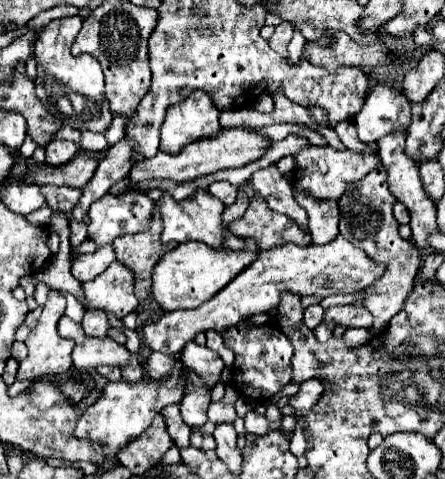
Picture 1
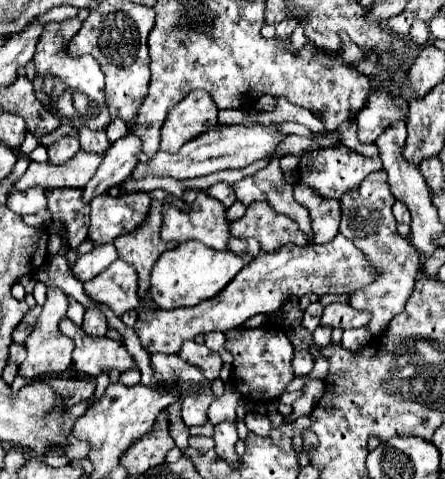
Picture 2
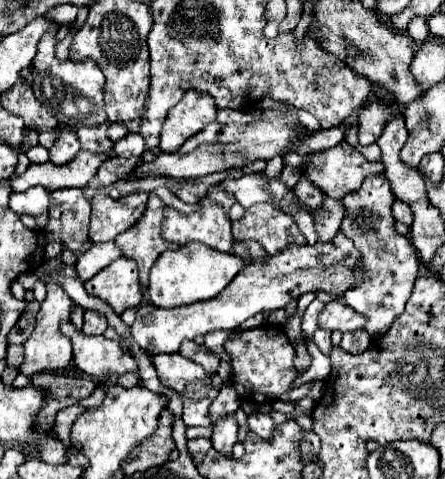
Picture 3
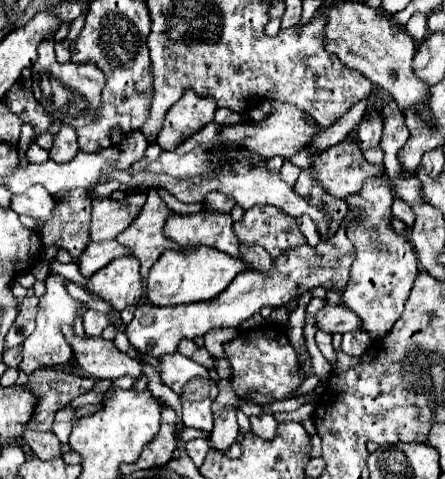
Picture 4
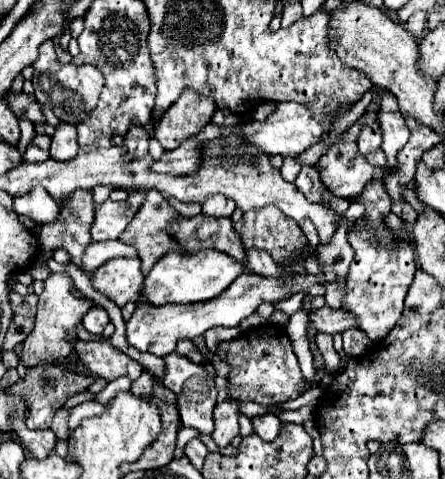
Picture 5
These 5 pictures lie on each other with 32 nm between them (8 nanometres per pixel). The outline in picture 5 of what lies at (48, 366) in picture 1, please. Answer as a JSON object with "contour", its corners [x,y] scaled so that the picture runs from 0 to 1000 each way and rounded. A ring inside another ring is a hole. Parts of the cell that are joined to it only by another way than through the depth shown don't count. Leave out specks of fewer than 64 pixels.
{"contour":[[[112,572],[99,585],[99,610],[85,618],[85,651],[81,651],[81,672],[63,706],[54,710],[54,743],[49,756],[58,768],[72,768],[90,756],[121,756],[148,747],[171,714],[171,685],[198,643],[207,639],[207,622],[193,618],[166,618],[166,585],[153,572]]]}

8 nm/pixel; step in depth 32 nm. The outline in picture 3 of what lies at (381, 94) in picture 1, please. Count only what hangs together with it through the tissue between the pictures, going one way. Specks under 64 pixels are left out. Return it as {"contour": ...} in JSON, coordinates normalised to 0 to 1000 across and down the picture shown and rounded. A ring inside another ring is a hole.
{"contour":[[[836,213],[813,230],[804,251],[804,288],[813,305],[831,305],[854,288],[863,259],[872,255],[872,242],[872,217],[863,213]]]}

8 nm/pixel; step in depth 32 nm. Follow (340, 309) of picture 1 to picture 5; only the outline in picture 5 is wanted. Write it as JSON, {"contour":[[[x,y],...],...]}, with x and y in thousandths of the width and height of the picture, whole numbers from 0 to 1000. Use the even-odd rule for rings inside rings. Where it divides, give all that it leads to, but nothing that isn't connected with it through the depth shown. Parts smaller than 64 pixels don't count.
{"contour":[[[719,643],[697,651],[697,681],[710,693],[760,697],[791,685],[791,660],[782,660],[778,651],[751,651],[746,643]]]}

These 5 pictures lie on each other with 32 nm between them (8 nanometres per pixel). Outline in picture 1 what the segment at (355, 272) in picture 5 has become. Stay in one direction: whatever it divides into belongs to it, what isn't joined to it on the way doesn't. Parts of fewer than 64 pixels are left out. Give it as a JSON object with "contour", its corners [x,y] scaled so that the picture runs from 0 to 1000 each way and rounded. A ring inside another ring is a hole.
{"contour":[[[858,347],[840,359],[831,359],[822,372],[813,372],[791,392],[782,392],[782,401],[760,418],[764,489],[773,497],[782,497],[800,518],[818,522],[840,551],[867,559],[867,568],[836,597],[827,597],[818,605],[818,618],[796,630],[796,639],[813,639],[836,651],[836,660],[840,660],[840,672],[831,681],[836,697],[854,697],[872,681],[881,660],[908,643],[908,626],[926,610],[930,580],[944,559],[939,518],[921,501],[908,501],[894,489],[894,463],[881,451],[885,422],[890,422],[890,413],[872,397],[867,359]]]}

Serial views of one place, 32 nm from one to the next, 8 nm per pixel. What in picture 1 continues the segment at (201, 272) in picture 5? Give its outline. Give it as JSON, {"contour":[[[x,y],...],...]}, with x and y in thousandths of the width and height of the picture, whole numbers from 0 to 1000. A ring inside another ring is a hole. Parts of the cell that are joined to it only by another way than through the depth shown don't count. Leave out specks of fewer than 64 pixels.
{"contour":[[[413,505],[400,518],[373,526],[346,559],[342,572],[342,618],[364,647],[396,647],[396,643],[440,643],[458,626],[472,626],[485,610],[494,610],[521,580],[530,580],[575,530],[548,522],[526,526],[512,518],[467,518],[449,505]]]}

